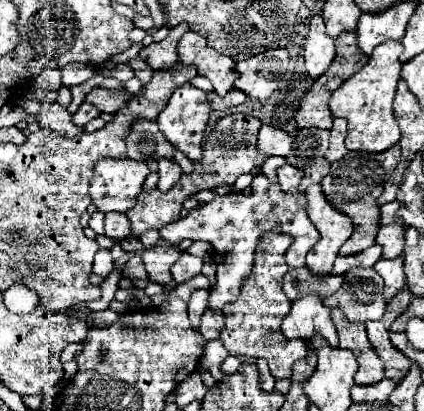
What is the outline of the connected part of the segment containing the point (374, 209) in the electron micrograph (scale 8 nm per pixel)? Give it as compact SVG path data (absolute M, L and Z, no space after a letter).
M349 151L343 159L331 163L329 175L321 181L323 195L337 211L351 217L351 221L355 225L353 235L343 243L339 255L355 255L355 253L361 253L367 247L375 245L375 221L379 221L377 197L383 193L383 185L389 181L391 173L393 171L387 171L381 167L381 153L365 155L365 153Z

